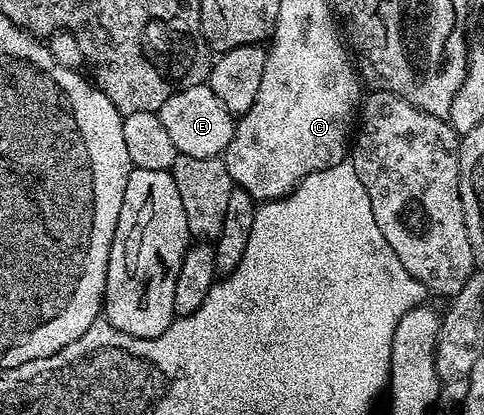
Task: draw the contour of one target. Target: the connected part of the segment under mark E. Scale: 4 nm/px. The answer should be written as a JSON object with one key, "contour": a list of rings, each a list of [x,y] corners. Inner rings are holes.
{"contour":[[[210,83],[189,86],[189,90],[175,92],[165,106],[161,106],[157,115],[161,118],[161,126],[173,138],[173,146],[177,146],[180,156],[193,158],[209,158],[210,156],[222,157],[224,150],[235,133],[236,117],[225,110],[221,98],[213,94]]]}

